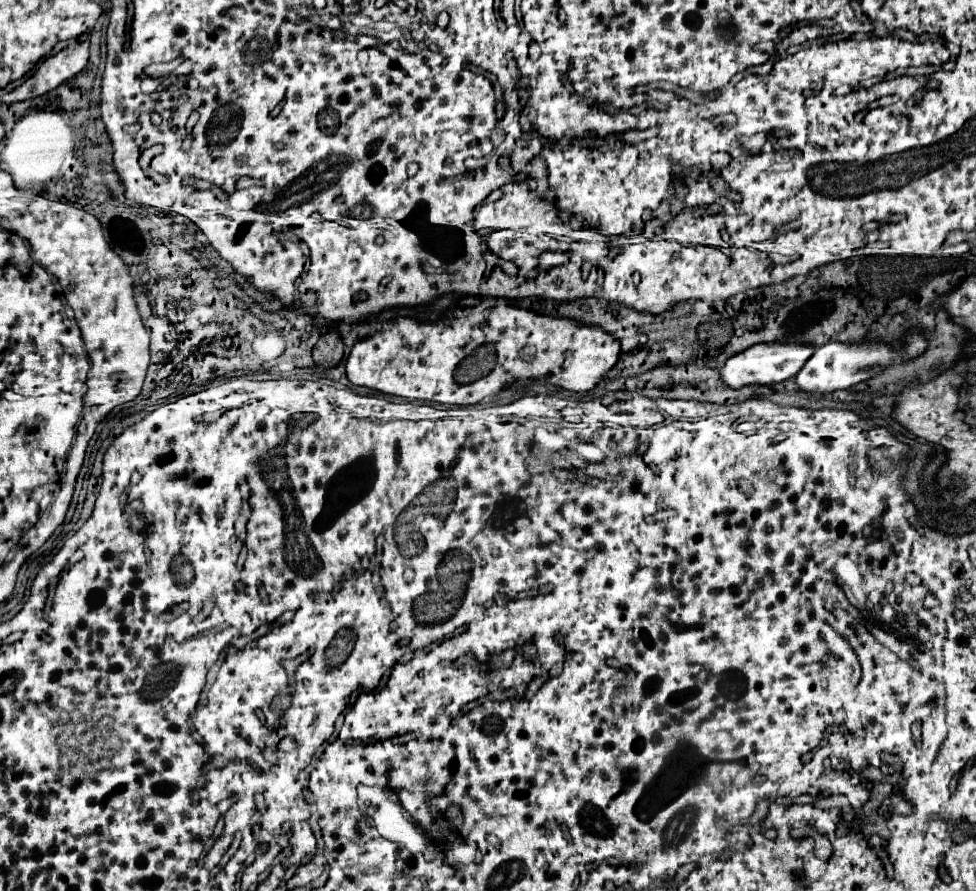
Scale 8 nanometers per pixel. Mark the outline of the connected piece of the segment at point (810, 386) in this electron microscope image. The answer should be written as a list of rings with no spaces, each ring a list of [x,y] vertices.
[[[910,335],[906,337],[906,347],[892,351],[884,343],[876,341],[864,341],[864,343],[828,343],[824,347],[818,347],[816,353],[804,363],[802,371],[794,377],[798,391],[802,393],[832,393],[838,389],[848,389],[860,381],[870,379],[872,375],[880,373],[884,367],[890,363],[906,361],[916,355],[920,355],[926,349],[926,339],[920,335]]]

